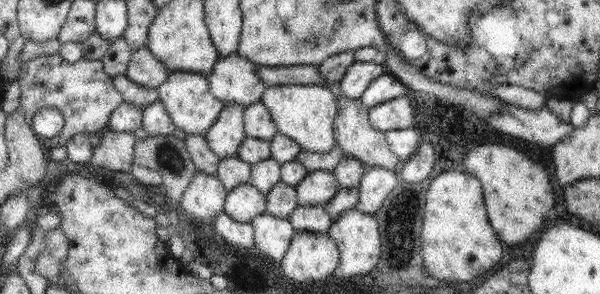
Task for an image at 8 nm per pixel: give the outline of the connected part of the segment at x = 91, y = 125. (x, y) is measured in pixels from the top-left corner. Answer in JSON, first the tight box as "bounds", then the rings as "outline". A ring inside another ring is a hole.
{"bounds":[16,54,125,148],"outline":[[[59,54],[42,56],[22,63],[22,72],[16,82],[21,89],[19,106],[25,110],[26,120],[30,124],[44,107],[57,108],[65,117],[63,134],[52,141],[44,140],[47,148],[67,146],[74,136],[90,135],[109,127],[114,112],[125,103],[122,92],[114,84],[114,77],[105,72],[101,60],[81,59],[72,63]]]}

